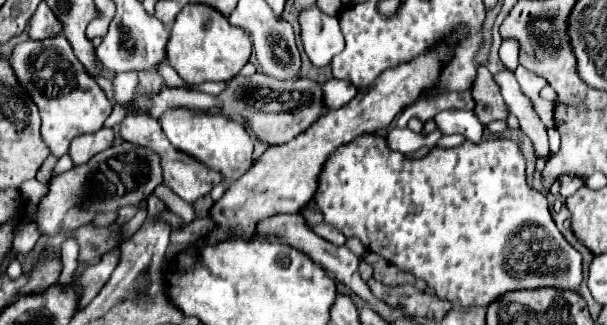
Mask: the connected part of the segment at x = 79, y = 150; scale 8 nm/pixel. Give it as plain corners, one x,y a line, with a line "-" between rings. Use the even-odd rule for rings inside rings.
102,128
94,134
86,134
86,136
78,136
72,140
70,144
70,156
74,160
74,164
82,164
86,160
90,160
90,156
110,148
114,144
114,130
112,128

